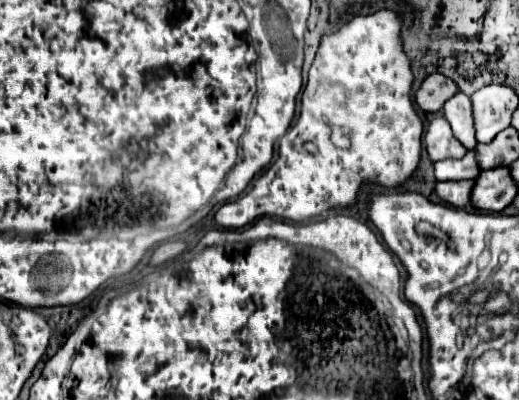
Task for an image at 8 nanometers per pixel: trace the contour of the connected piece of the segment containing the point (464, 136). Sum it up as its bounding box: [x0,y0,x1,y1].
[442,93,476,149]

